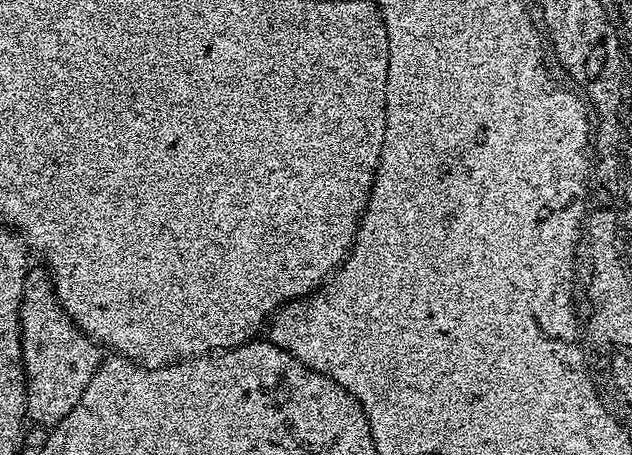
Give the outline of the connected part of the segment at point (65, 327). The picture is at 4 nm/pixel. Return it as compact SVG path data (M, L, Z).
M34 272L24 281L24 297L18 311L17 323L21 329L21 356L24 361L25 377L31 377L33 385L37 381L37 385L41 385L41 395L43 395L43 397L35 397L35 393L39 395L39 387L37 387L37 391L33 387L30 415L37 421L60 421L78 403L87 383L91 379L89 375L89 373L92 373L91 367L98 368L105 357L104 352L97 343L84 335L73 324L73 320L69 318L61 307L52 282L44 278L42 272Z

